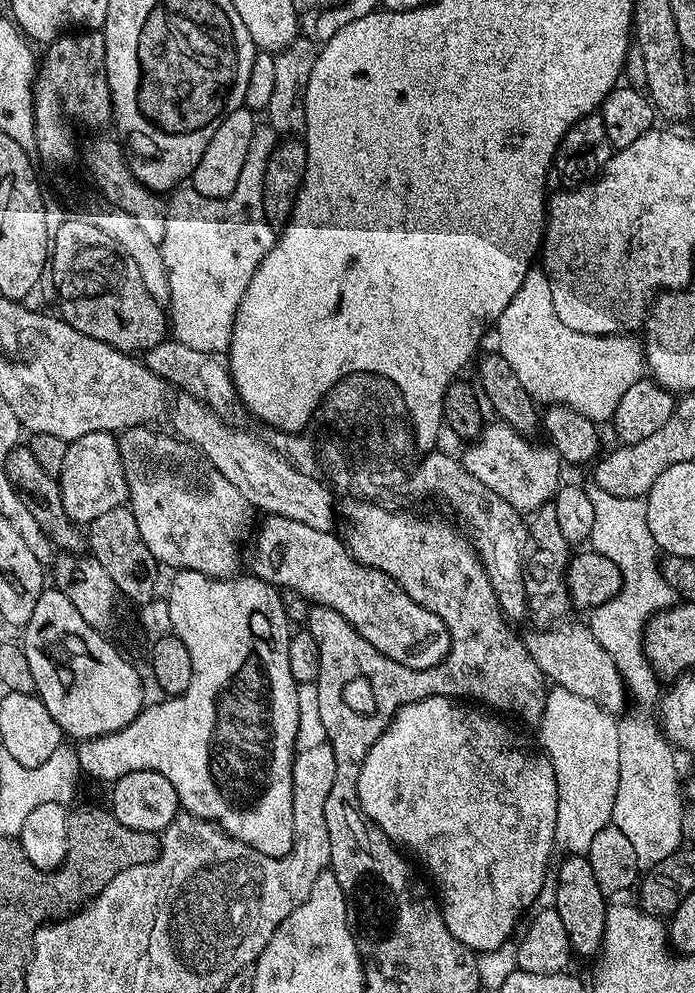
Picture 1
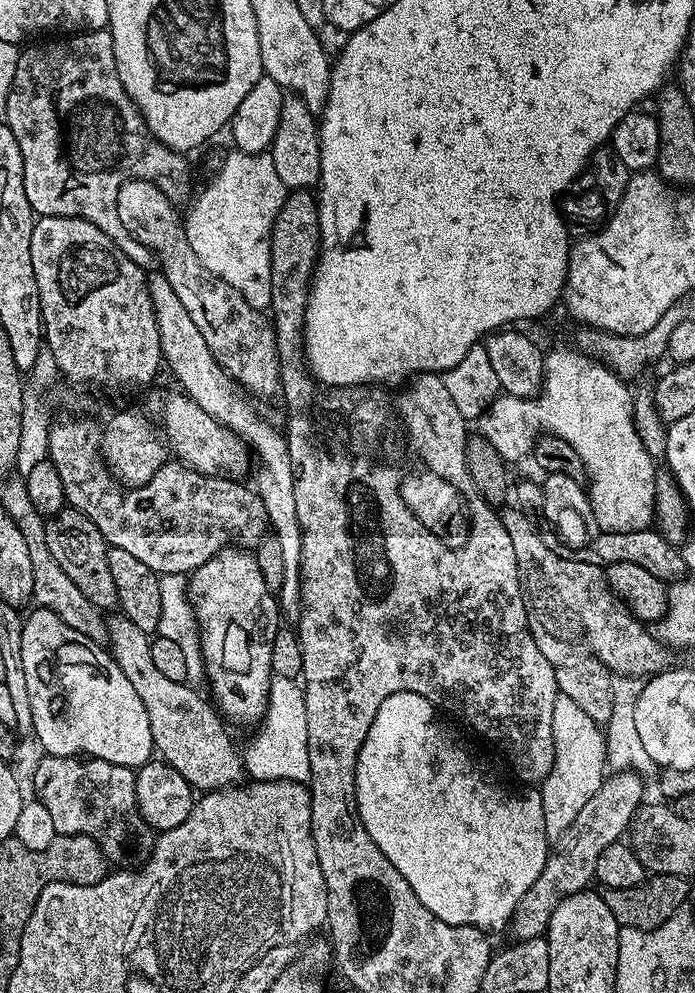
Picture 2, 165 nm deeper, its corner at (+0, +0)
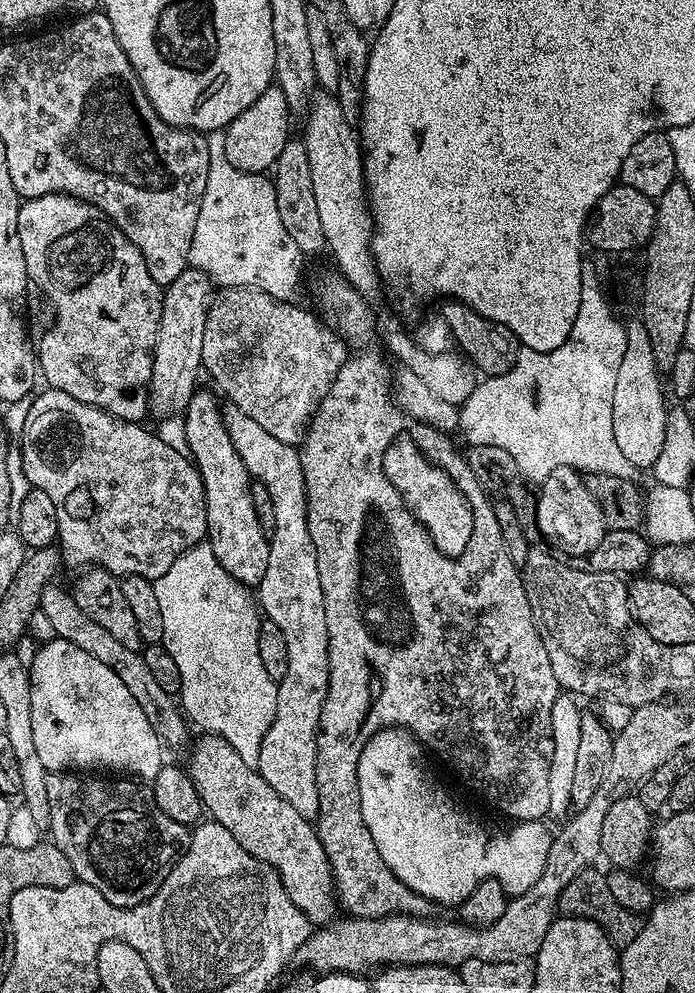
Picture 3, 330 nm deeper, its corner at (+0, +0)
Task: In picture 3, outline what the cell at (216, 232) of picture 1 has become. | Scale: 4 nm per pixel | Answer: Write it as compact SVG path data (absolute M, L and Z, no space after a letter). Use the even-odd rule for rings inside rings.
M225 129L206 134L210 155L210 174L206 174L206 194L202 194L202 206L198 210L198 226L194 226L194 242L190 242L190 258L188 259L188 263L191 267L207 273L209 279L215 285L223 286L225 289L256 288L258 291L270 294L279 300L292 300L295 297L296 287L300 284L300 260L302 260L302 253L298 250L298 242L294 242L294 238L290 238L290 234L286 234L286 226L282 226L282 218L278 215L276 185L267 175L261 173L243 173L242 170L234 168L226 160L225 134Z

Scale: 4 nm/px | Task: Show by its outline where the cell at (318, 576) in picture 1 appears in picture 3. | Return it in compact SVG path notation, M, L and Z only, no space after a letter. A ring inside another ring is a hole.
M51 386L45 387L45 389L45 392L37 391L34 399L27 405L27 407L29 406L28 416L32 421L25 426L24 441L20 444L20 464L24 467L23 479L27 480L31 487L46 490L46 494L50 494L50 499L54 501L54 506L58 510L60 536L64 538L68 536L70 547L81 548L85 558L92 563L89 565L99 566L103 571L110 572L117 578L141 576L155 582L159 576L166 574L166 570L170 570L170 566L174 566L174 562L186 549L201 543L207 537L208 507L206 506L204 483L199 470L183 451L180 453L174 445L167 444L166 441L159 440L156 436L151 436L143 428L145 426L143 423L117 420L109 412L103 412L101 408L95 408L86 402L78 402L78 398L70 398L70 394L66 394L62 390Z

